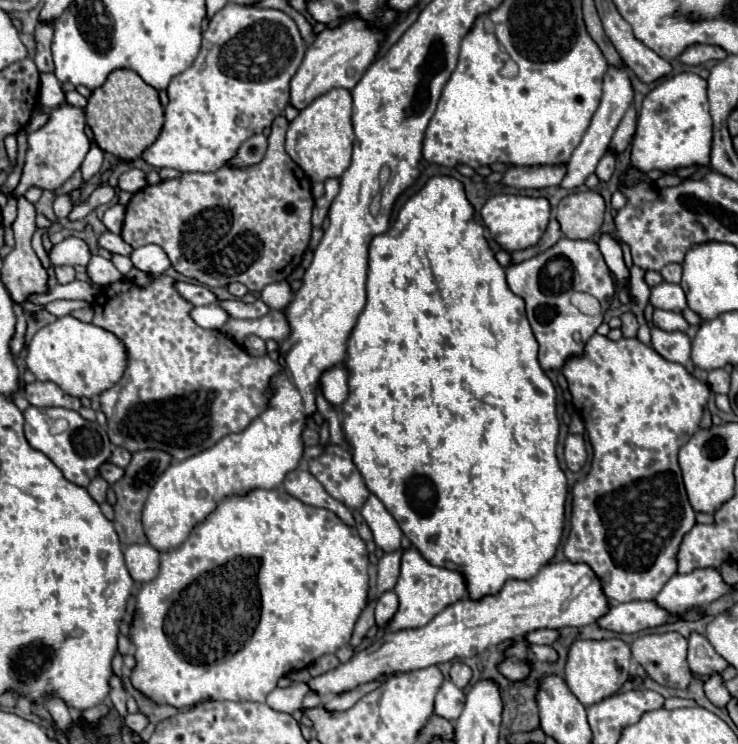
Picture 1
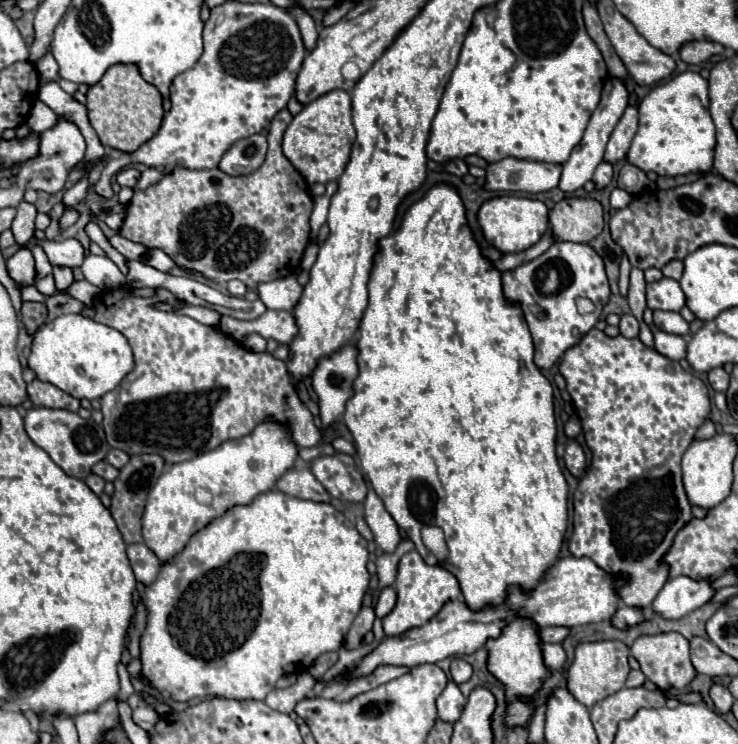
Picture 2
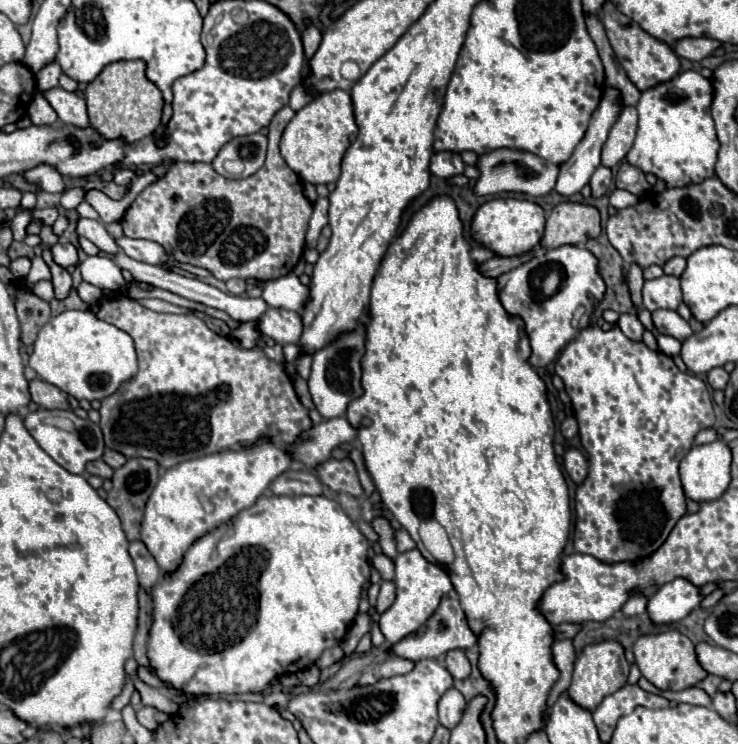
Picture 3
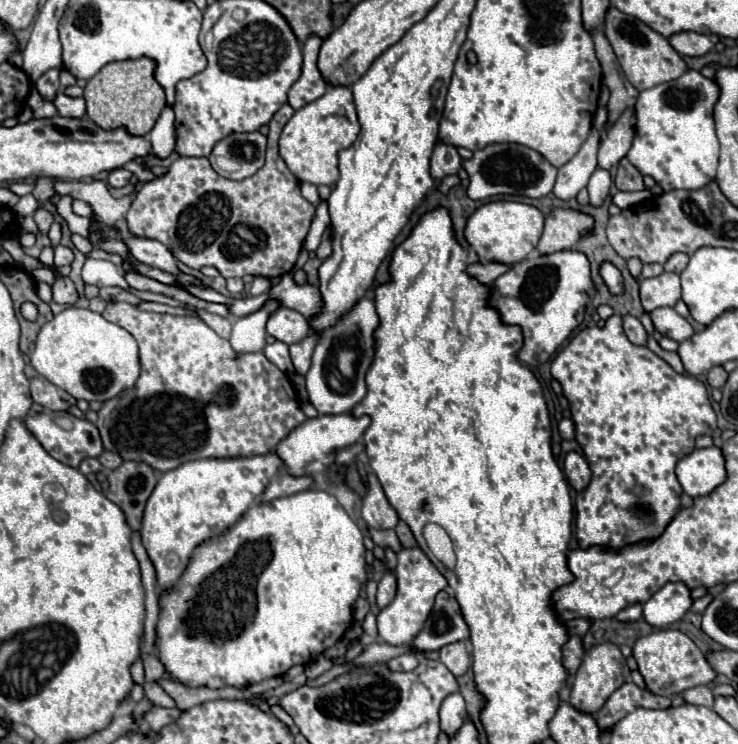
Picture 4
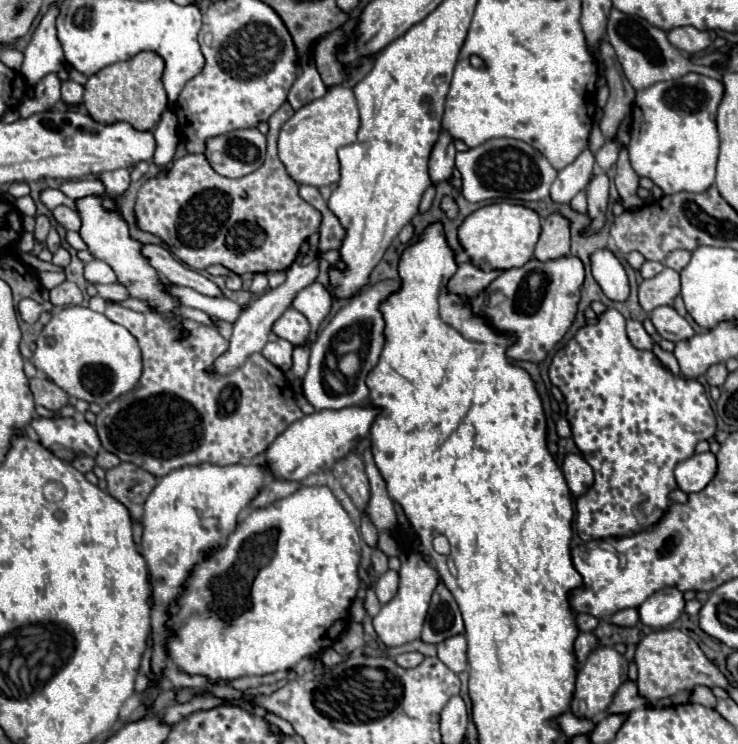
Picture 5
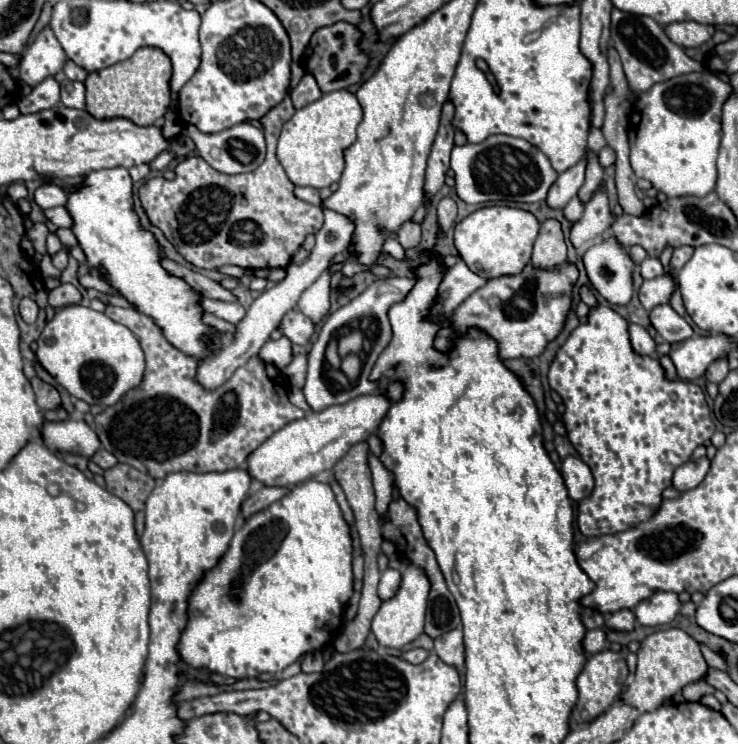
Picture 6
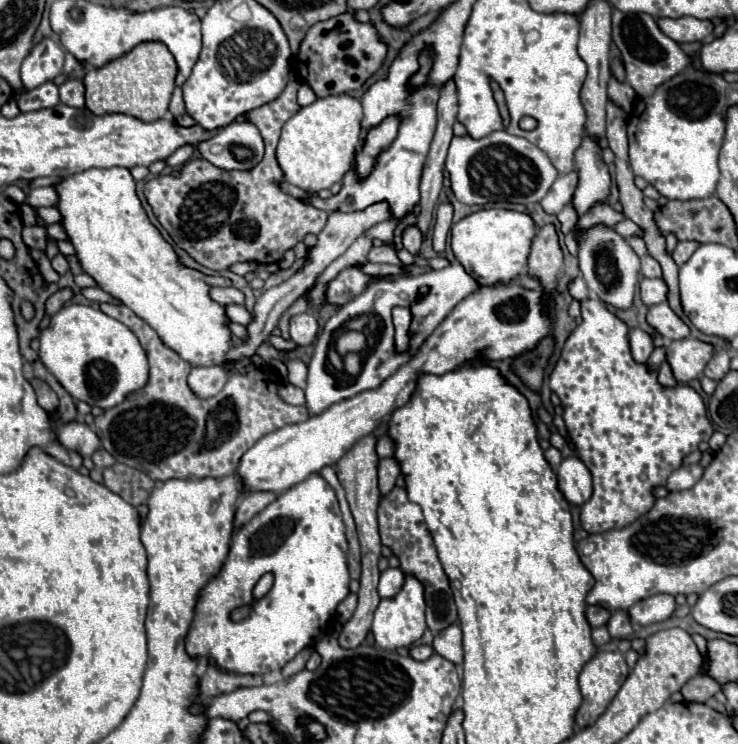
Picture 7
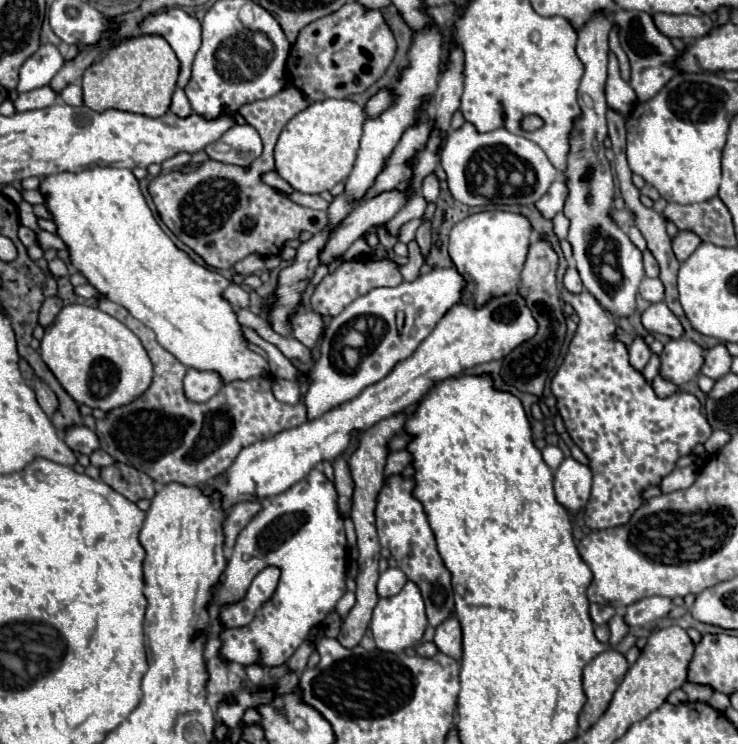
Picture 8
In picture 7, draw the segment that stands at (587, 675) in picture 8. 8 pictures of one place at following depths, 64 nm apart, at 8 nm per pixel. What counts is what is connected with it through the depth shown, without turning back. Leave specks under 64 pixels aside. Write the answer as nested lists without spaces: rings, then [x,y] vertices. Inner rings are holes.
[[[596,652],[578,676],[582,704],[576,712],[576,726],[586,728],[608,708],[628,678],[628,666],[620,652]]]

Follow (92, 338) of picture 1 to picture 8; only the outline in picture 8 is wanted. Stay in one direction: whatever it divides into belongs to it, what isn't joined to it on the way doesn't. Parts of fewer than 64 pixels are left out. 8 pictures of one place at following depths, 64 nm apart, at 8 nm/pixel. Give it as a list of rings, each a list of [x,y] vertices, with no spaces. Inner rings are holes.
[[[68,304],[46,328],[40,354],[62,388],[90,408],[110,412],[140,396],[152,382],[152,362],[138,336],[120,320],[86,304]]]

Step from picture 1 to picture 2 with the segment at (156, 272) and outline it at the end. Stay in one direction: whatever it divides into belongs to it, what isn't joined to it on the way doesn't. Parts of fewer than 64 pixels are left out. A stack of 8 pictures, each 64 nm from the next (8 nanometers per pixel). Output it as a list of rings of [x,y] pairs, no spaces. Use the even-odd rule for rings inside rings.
[[[150,248],[150,250],[140,258],[140,262],[142,262],[142,264],[148,264],[148,266],[160,270],[160,272],[170,272],[170,270],[176,266],[174,260],[172,260],[168,254],[164,254],[160,248]]]

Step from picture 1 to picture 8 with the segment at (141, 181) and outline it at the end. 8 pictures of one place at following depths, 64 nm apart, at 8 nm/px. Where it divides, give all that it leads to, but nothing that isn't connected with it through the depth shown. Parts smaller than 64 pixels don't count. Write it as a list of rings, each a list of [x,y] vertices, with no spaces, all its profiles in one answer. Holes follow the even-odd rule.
[[[90,168],[82,172],[62,172],[42,180],[40,190],[46,194],[48,210],[58,226],[58,236],[70,248],[72,264],[88,278],[88,282],[108,300],[122,304],[134,318],[156,332],[158,342],[172,352],[184,366],[196,370],[216,370],[224,382],[248,380],[270,374],[264,356],[248,350],[248,342],[240,332],[240,324],[232,306],[220,296],[230,280],[218,272],[194,264],[156,224],[134,174],[126,168]]]

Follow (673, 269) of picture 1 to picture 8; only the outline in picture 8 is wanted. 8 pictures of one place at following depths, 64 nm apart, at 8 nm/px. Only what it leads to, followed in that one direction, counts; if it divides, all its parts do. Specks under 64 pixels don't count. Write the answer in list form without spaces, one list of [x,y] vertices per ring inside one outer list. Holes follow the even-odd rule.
[[[678,232],[678,236],[672,242],[678,262],[684,262],[700,246],[700,242],[702,240],[696,234],[692,234],[692,232]]]

